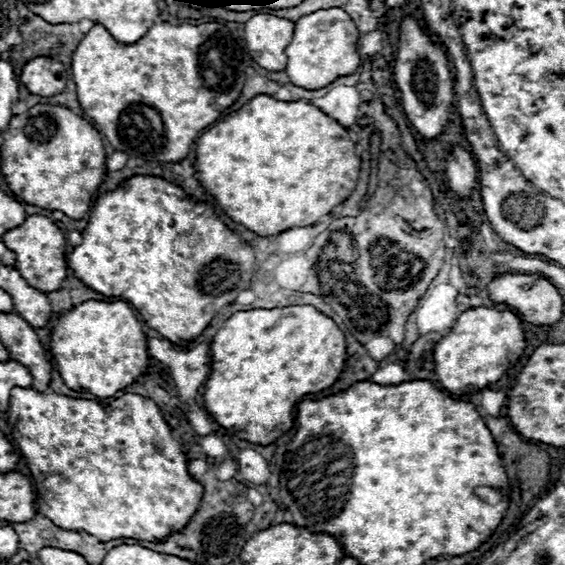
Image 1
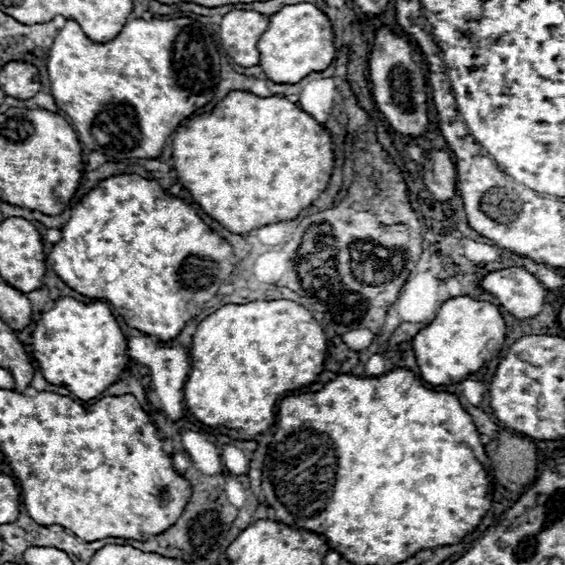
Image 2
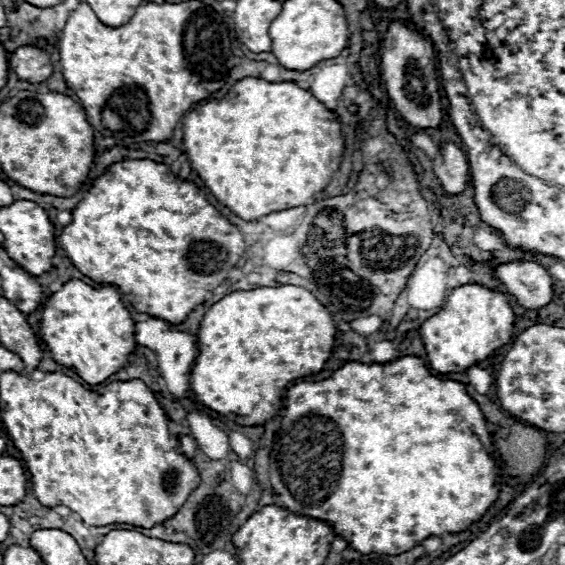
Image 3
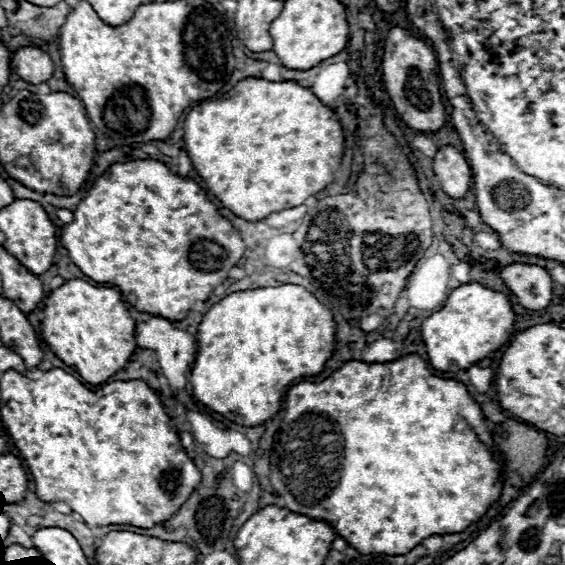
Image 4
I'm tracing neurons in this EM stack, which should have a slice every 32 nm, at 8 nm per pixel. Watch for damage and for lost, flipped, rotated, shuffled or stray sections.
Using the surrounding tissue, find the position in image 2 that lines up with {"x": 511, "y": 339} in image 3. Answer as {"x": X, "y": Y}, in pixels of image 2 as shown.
{"x": 503, "y": 350}

